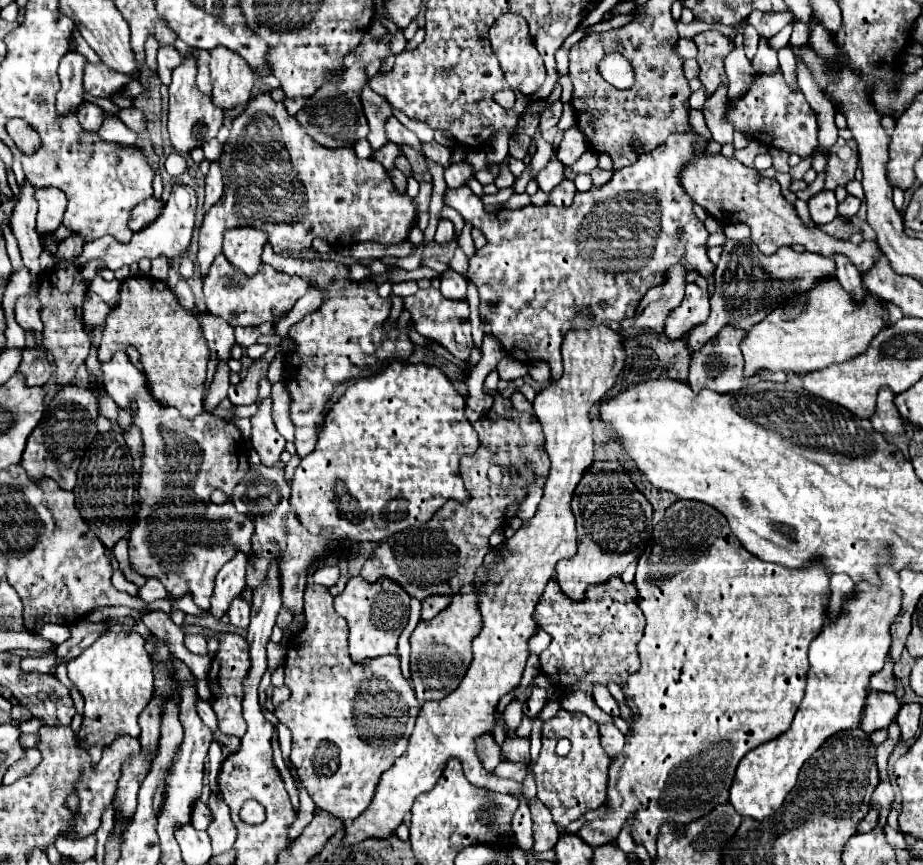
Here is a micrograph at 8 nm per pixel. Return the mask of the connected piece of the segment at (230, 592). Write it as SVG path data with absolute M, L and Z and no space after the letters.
M237 550L237 554L219 570L209 608L215 618L221 618L227 612L231 598L235 598L235 594L239 594L245 588L245 566L247 558L241 550Z

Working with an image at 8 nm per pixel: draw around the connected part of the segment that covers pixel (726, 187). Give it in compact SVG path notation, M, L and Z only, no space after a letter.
M699 154L699 158L693 160L687 170L683 170L683 188L693 198L693 202L701 204L721 224L745 222L751 228L753 242L763 254L773 254L781 246L803 244L809 252L819 252L823 256L845 254L859 268L859 272L867 270L867 266L875 262L875 254L881 254L877 242L863 240L861 244L853 244L849 240L835 240L827 234L821 234L821 230L817 228L805 228L793 204L783 198L779 182L759 176L757 170L743 166L735 158L729 160L721 154L707 158L705 154Z

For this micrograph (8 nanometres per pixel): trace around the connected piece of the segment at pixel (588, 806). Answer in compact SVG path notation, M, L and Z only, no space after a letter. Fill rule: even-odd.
M561 710L559 716L543 724L543 748L535 762L533 774L537 782L537 798L549 808L553 822L559 828L569 826L587 810L595 810L607 800L609 764L611 758L607 758L607 752L601 746L599 726L585 714ZM561 738L569 738L573 744L567 756L559 756L555 752L555 744Z

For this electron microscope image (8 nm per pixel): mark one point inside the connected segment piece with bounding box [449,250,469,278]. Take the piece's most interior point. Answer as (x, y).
(460, 263)

